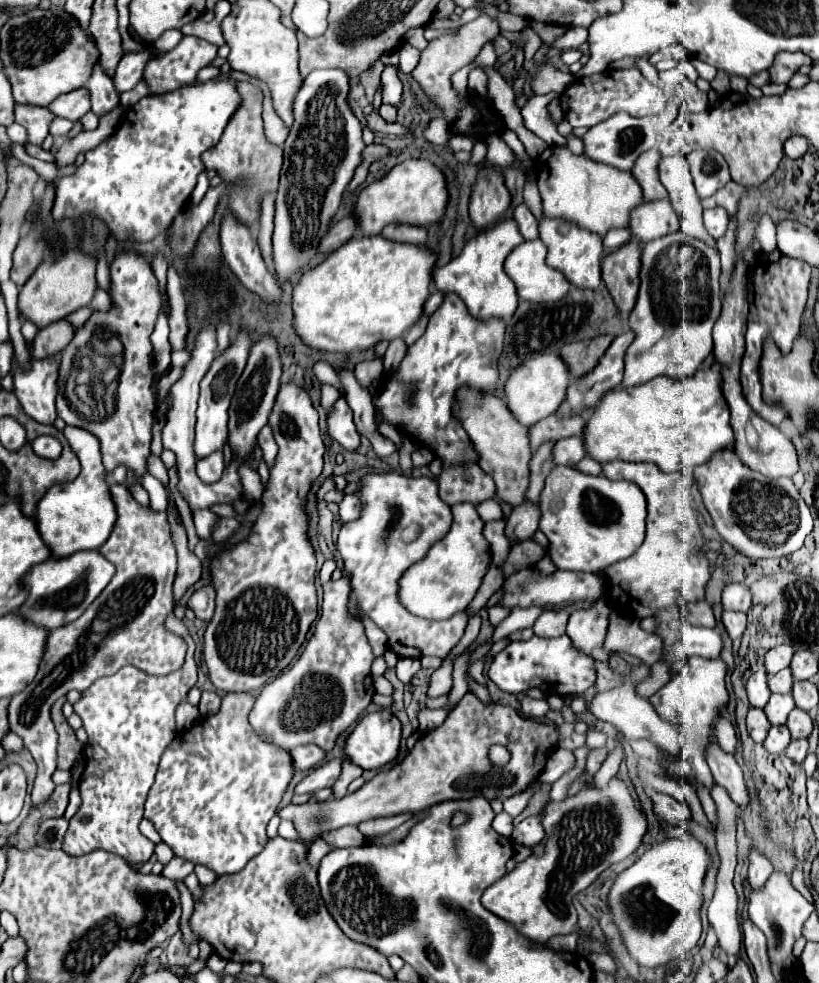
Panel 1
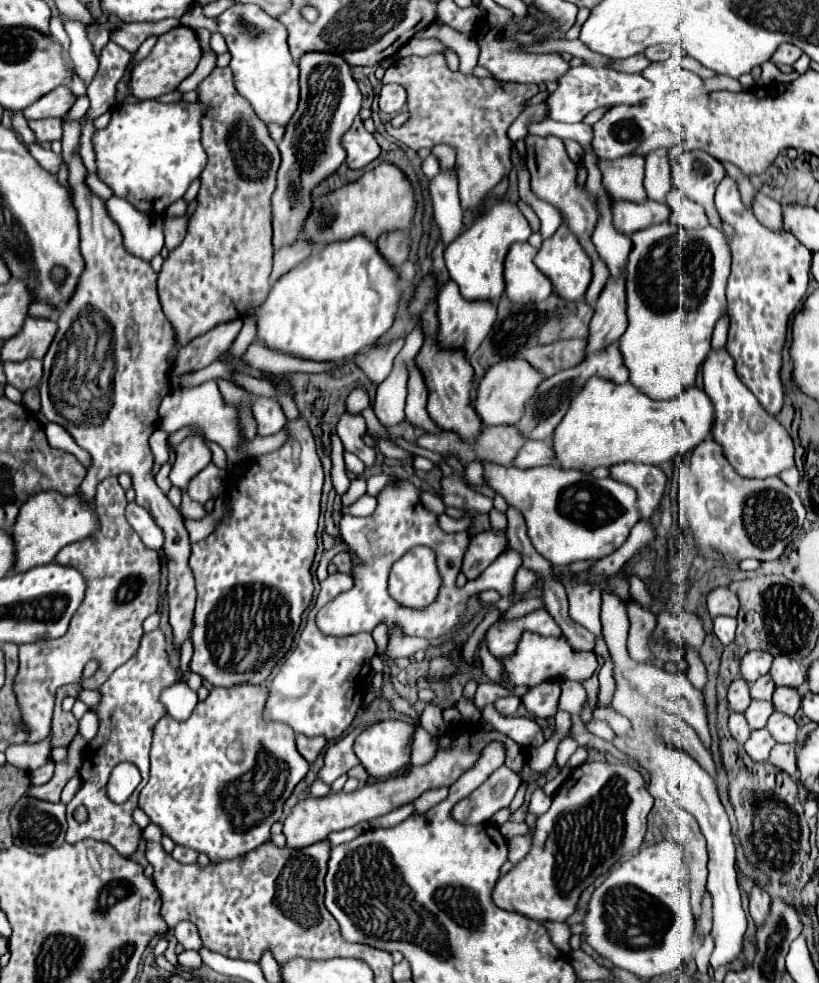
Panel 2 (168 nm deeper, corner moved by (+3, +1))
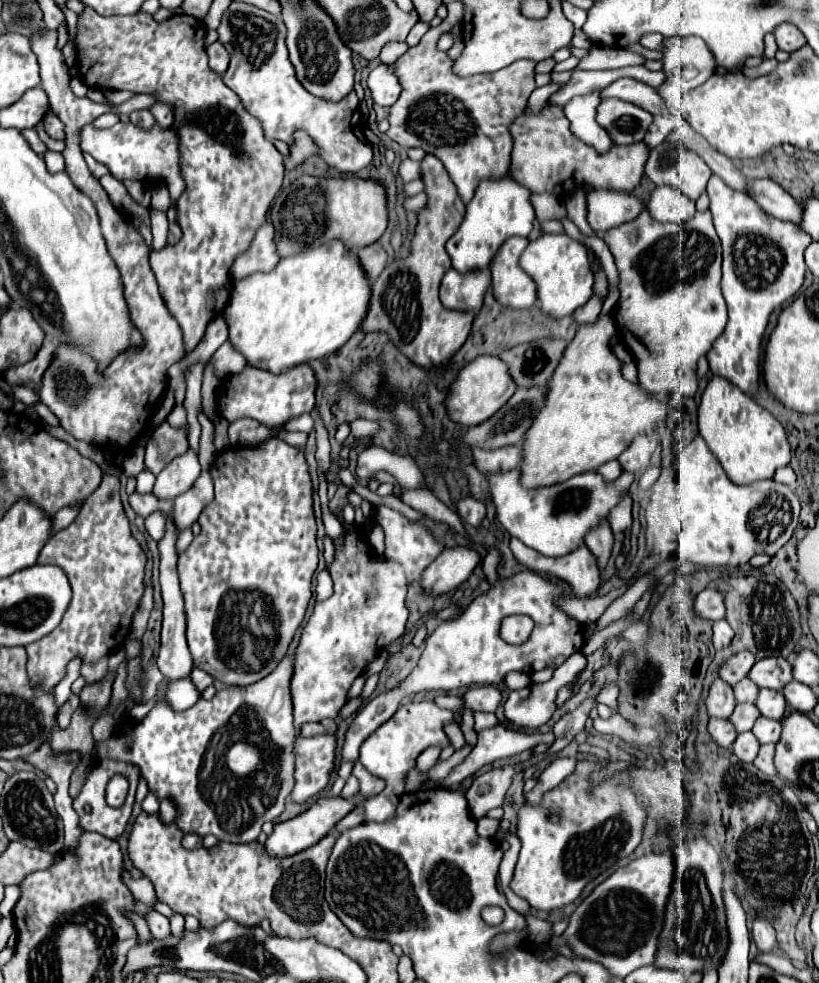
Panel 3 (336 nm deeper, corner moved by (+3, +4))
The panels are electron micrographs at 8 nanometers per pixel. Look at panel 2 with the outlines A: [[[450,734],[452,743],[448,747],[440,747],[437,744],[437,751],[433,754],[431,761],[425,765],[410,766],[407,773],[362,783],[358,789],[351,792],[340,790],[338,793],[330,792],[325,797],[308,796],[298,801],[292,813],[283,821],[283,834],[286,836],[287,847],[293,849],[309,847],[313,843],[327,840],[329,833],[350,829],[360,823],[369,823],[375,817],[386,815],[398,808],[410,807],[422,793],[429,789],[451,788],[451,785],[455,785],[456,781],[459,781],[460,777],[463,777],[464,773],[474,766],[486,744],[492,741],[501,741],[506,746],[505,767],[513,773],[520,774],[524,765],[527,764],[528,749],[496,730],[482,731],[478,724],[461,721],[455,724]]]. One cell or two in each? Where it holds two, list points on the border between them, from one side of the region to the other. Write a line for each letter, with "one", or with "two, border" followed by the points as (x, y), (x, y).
A: one

